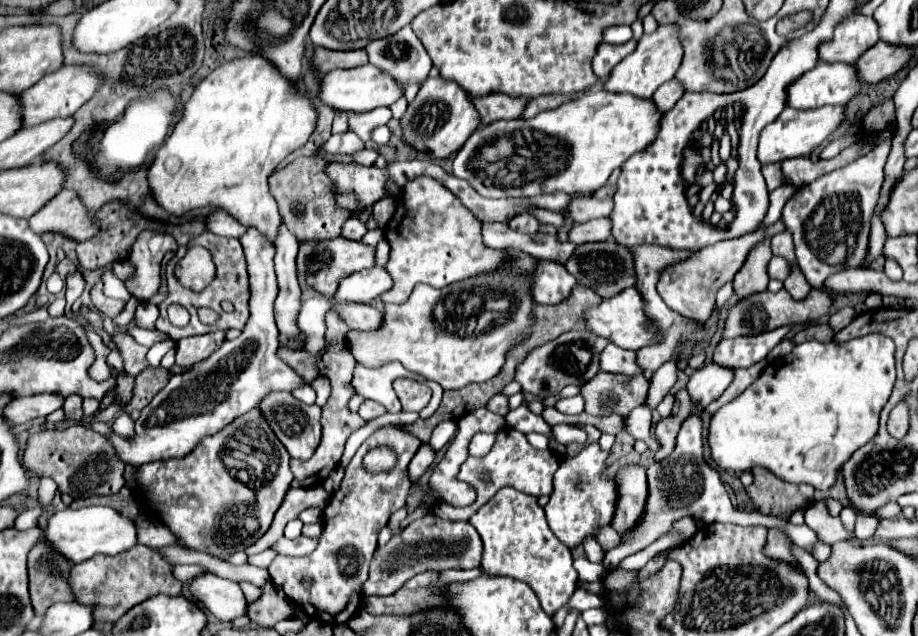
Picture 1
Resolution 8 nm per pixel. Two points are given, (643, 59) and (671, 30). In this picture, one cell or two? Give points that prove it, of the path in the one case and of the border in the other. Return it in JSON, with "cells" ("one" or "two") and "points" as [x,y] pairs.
{"cells":"one","points":[[641,52]]}

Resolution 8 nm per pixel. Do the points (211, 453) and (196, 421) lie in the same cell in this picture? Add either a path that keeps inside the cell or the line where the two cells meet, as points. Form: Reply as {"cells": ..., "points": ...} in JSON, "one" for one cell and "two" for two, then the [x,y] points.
{"cells":"two","points":[[155,462],[188,455],[201,442],[201,439],[217,434],[217,431],[221,431],[223,427],[228,426],[237,417],[251,410]]}

